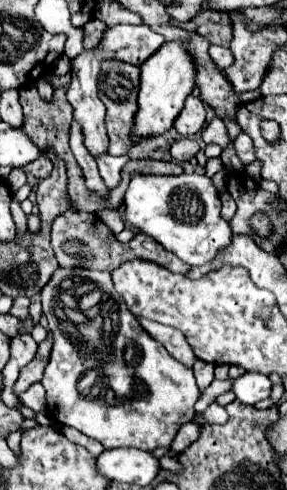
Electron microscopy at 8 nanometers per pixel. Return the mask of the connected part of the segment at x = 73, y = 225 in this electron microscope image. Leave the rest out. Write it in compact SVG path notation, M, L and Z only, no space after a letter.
M66 211L60 217L56 217L56 221L52 225L52 247L54 247L56 259L62 267L86 267L86 269L100 269L100 271L112 273L120 263L140 257L140 259L150 259L150 261L170 269L172 273L184 275L186 271L190 271L190 265L182 263L176 255L170 255L170 251L166 251L160 243L154 243L154 239L150 239L148 235L136 233L136 237L126 245L116 241L114 233L94 213Z

